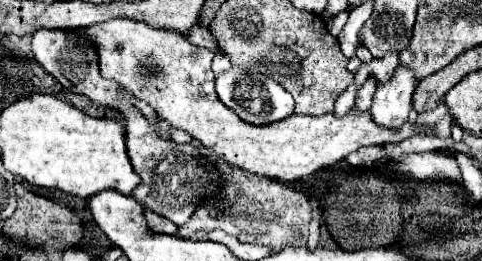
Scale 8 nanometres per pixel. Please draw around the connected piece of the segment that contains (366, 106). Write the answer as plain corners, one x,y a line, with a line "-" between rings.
375,77
369,79
369,81
365,81
365,85
361,86
355,100
355,106
358,111
364,112
370,109
375,89
377,89

